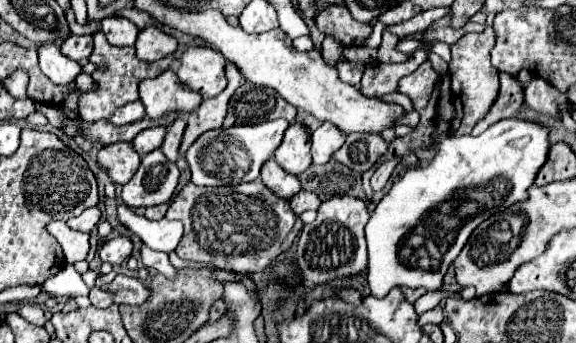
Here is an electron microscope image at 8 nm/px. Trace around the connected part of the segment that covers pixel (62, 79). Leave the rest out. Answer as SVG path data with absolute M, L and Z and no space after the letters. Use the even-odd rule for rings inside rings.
M42 43L38 47L38 59L42 73L56 85L68 85L82 71L82 67L68 59L56 43Z

